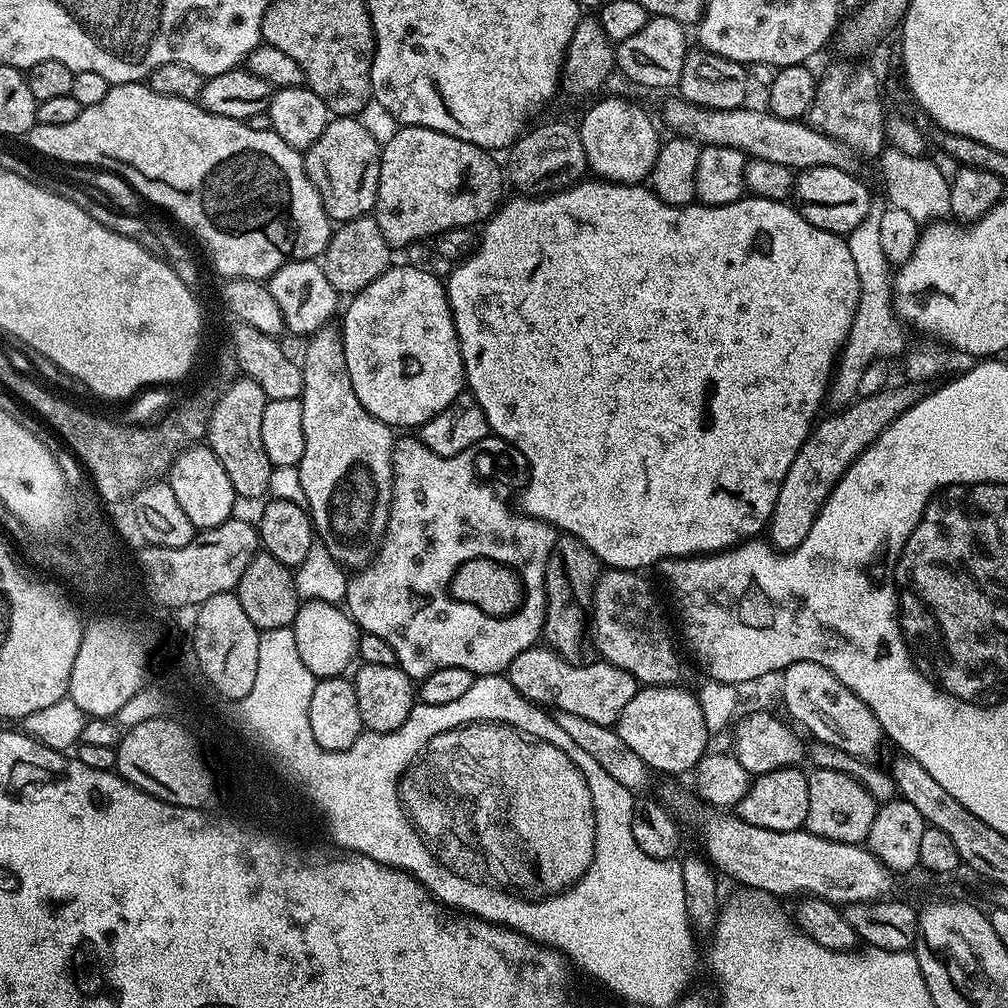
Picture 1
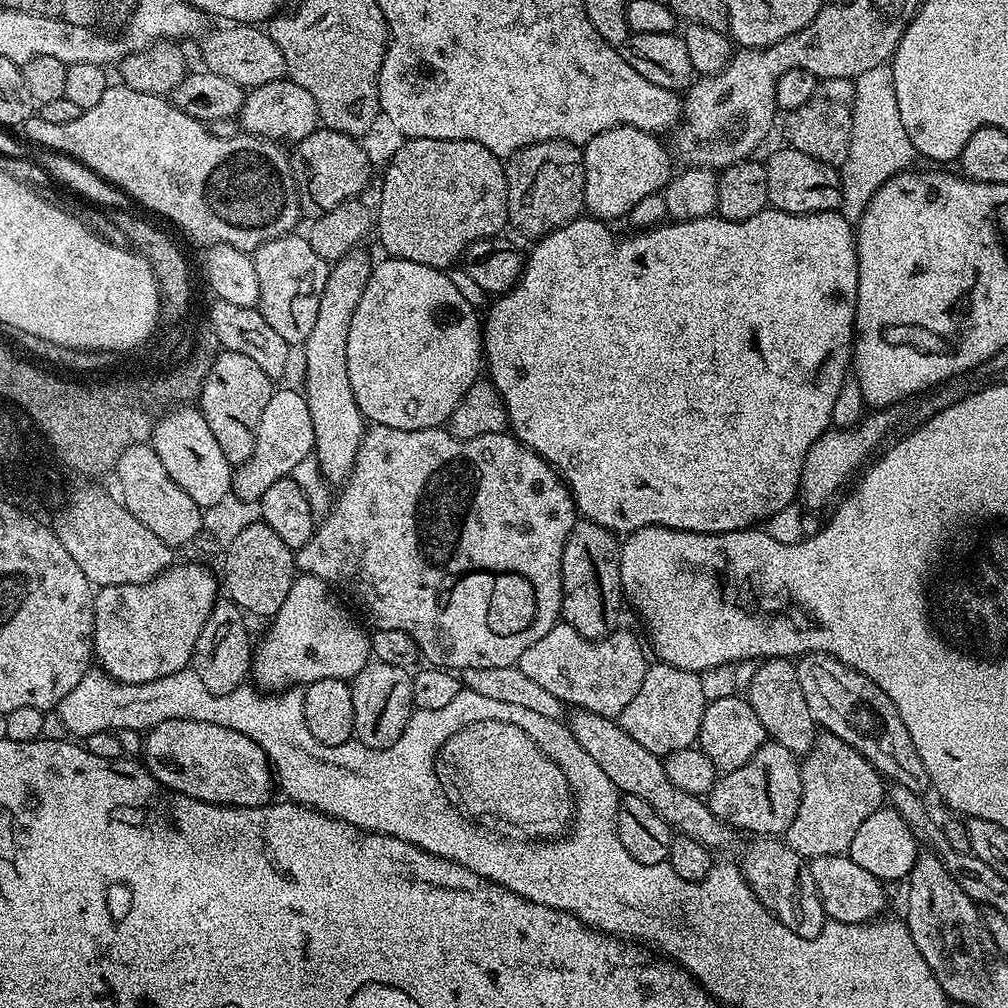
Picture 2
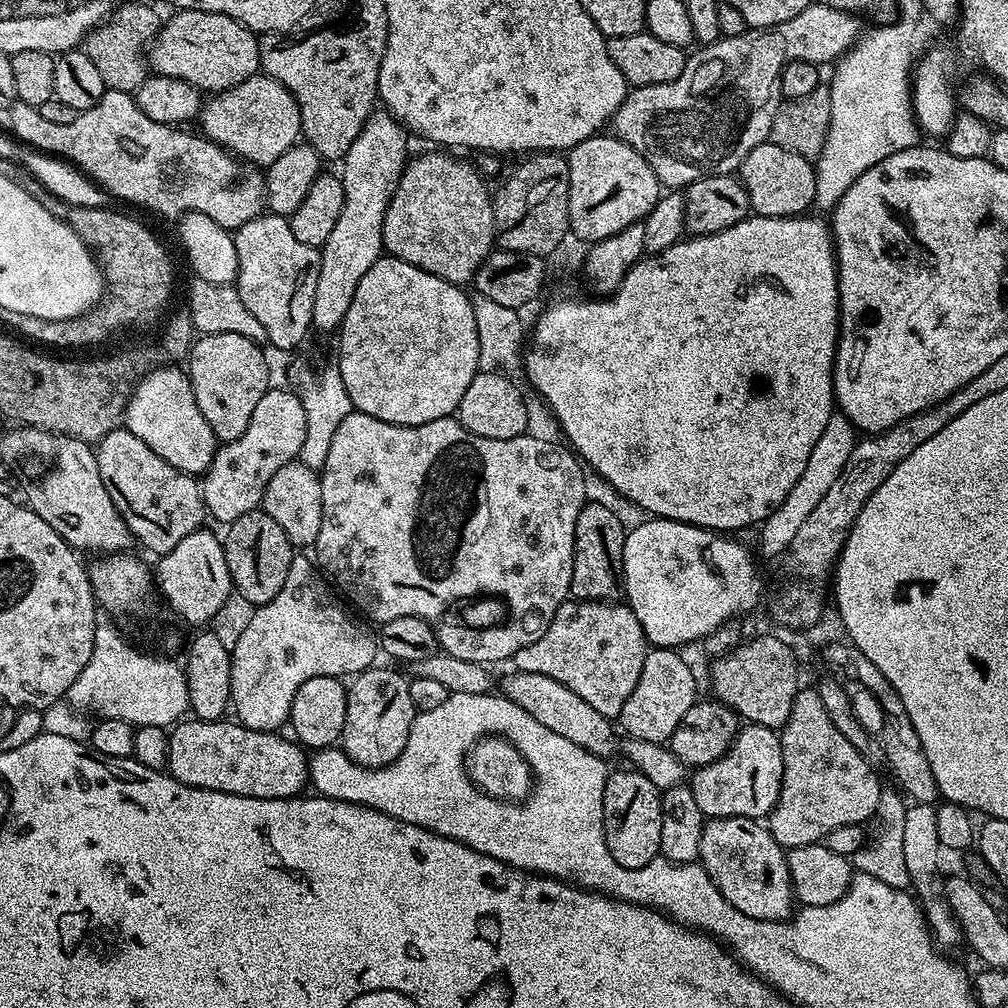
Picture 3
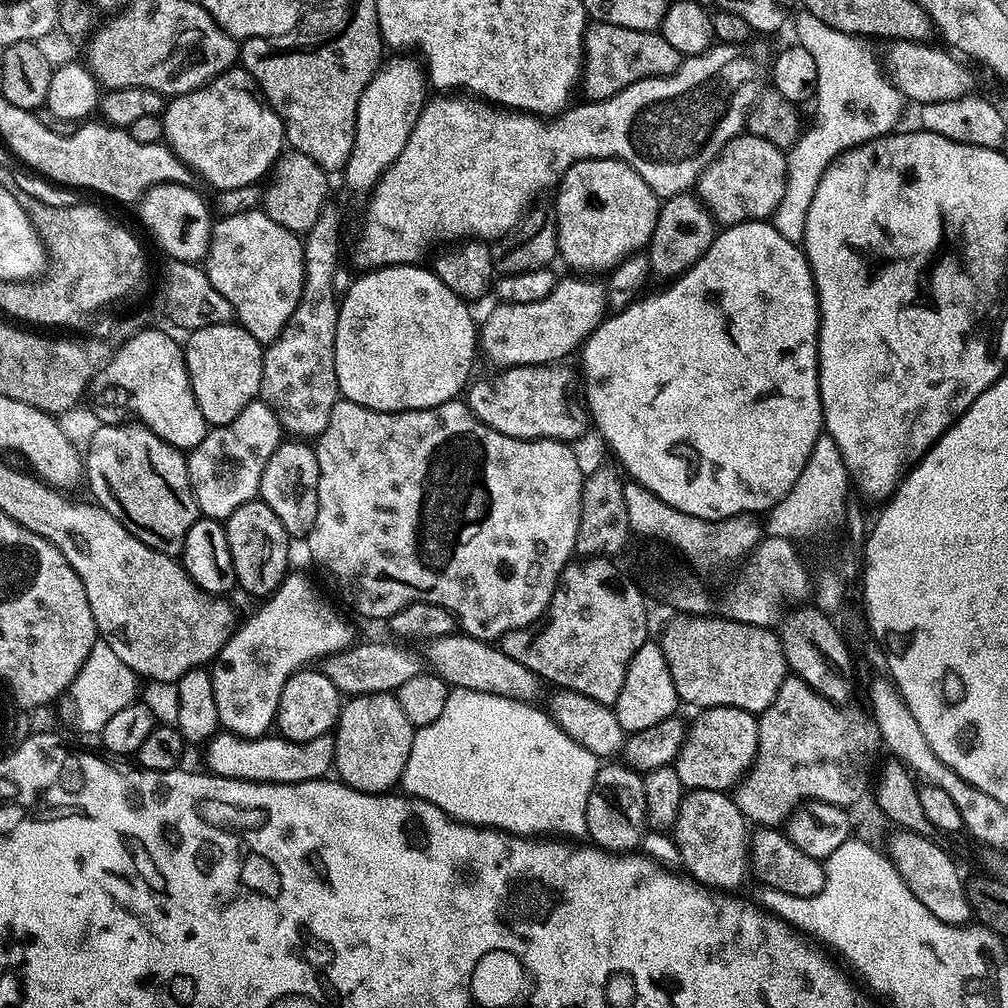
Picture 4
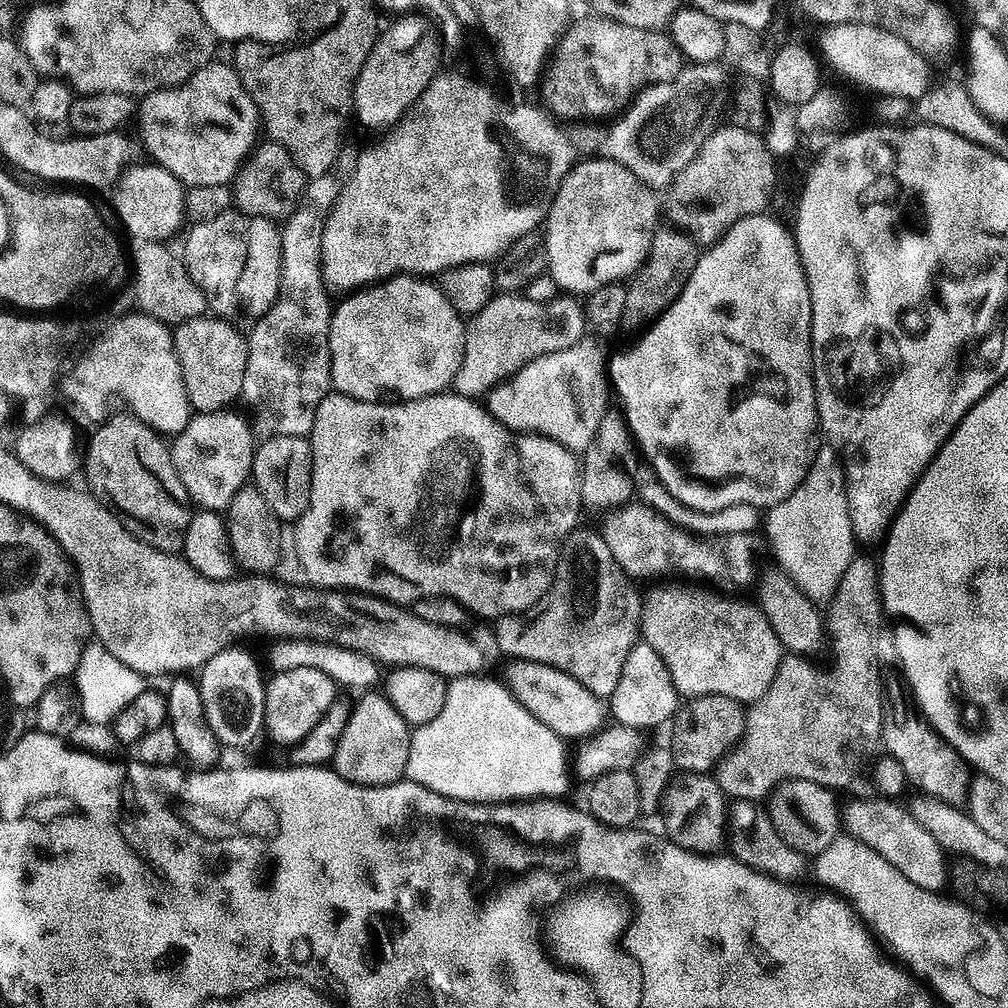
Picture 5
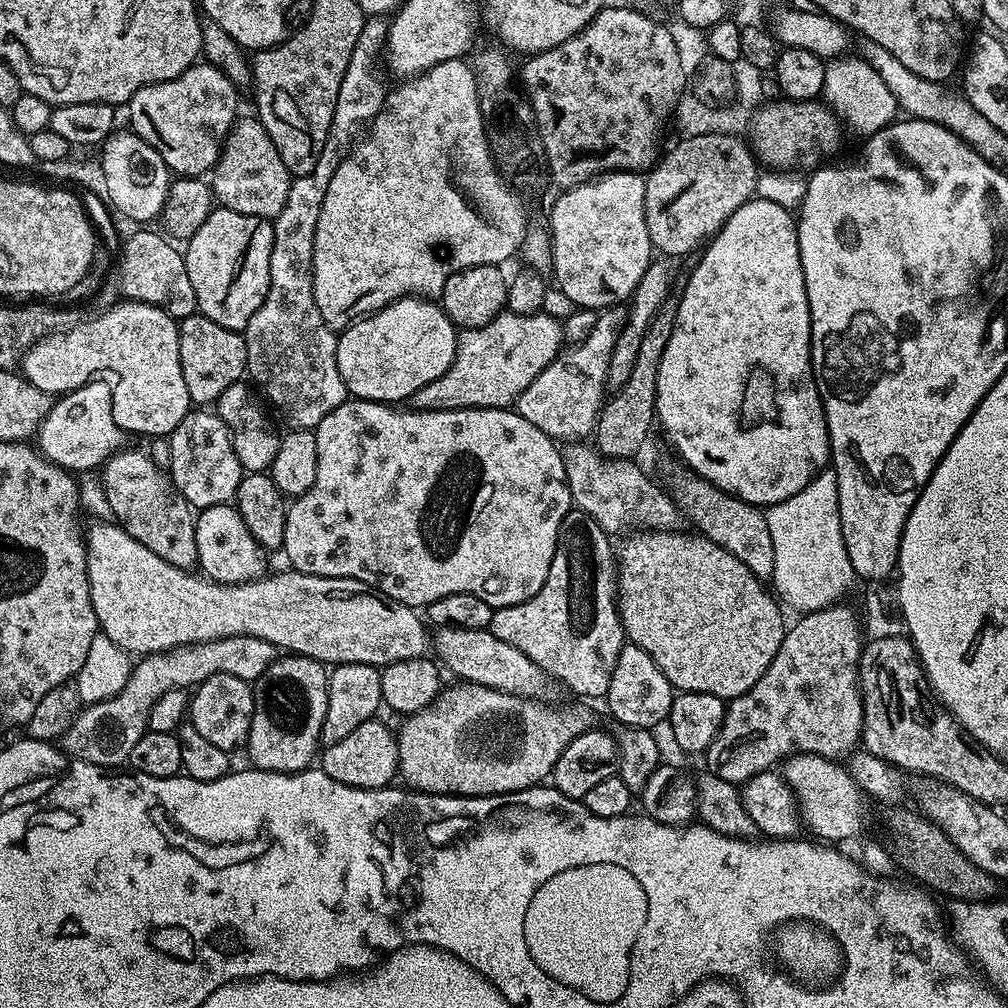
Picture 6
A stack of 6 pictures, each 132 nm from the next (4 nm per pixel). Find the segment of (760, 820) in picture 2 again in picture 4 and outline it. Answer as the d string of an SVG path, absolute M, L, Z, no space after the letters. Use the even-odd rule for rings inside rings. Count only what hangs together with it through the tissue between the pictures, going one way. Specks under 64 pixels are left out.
M734 706L705 708L697 716L700 717L691 721L688 740L674 761L682 786L686 790L714 792L735 789L756 762L759 719L753 713Z

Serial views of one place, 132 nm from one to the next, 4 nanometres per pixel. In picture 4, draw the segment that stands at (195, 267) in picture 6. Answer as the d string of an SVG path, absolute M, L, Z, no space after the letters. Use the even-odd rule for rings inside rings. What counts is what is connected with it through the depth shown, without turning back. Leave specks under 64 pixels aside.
M262 210L221 215L212 225L206 271L214 290L230 302L235 319L261 346L277 340L304 290L304 241Z

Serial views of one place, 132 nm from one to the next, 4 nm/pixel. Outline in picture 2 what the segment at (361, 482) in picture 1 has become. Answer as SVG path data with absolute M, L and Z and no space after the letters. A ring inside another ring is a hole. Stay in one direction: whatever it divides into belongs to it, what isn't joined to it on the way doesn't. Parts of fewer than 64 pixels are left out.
M353 250L328 269L326 290L322 290L322 302L318 302L318 318L310 338L302 345L304 351L304 401L310 410L310 422L314 422L314 455L321 466L321 474L327 483L340 486L352 475L352 464L360 449L366 431L364 415L360 413L354 390L350 390L350 374L346 374L346 337L350 334L350 318L358 310L362 290L374 267L364 250Z

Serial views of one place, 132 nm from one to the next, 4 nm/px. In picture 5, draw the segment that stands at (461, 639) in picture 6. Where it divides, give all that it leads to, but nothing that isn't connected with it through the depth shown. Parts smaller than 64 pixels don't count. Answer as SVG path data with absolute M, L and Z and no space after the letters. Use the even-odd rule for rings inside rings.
M512 660L509 665L503 676L508 691L526 711L538 718L538 722L542 722L542 726L554 730L556 736L568 742L579 742L600 731L606 720L605 705L603 708L601 697L586 690L578 678L570 678L570 674L562 670L554 670L554 666L535 664L529 660Z

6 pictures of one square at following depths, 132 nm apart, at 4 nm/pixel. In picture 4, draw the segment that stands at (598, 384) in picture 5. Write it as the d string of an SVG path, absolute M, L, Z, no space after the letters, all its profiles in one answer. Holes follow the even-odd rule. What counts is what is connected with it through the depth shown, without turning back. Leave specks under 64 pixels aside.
M548 366L504 368L489 380L477 379L467 389L467 406L486 426L507 436L519 440L571 442L589 427L590 416L583 403L577 402L572 408L572 400L568 397L567 374L552 371L556 370Z

